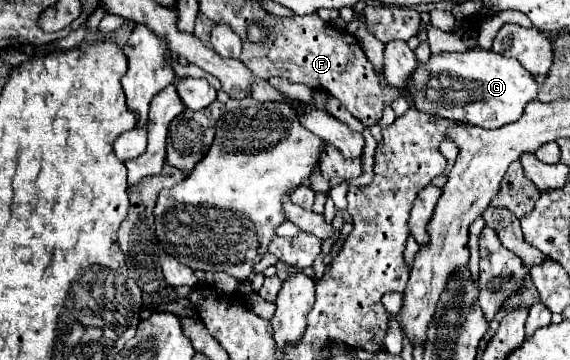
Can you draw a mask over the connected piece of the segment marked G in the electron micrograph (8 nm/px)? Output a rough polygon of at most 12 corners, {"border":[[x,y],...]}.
{"border":[[430,55],[414,109],[484,129],[538,97],[516,59]]}

